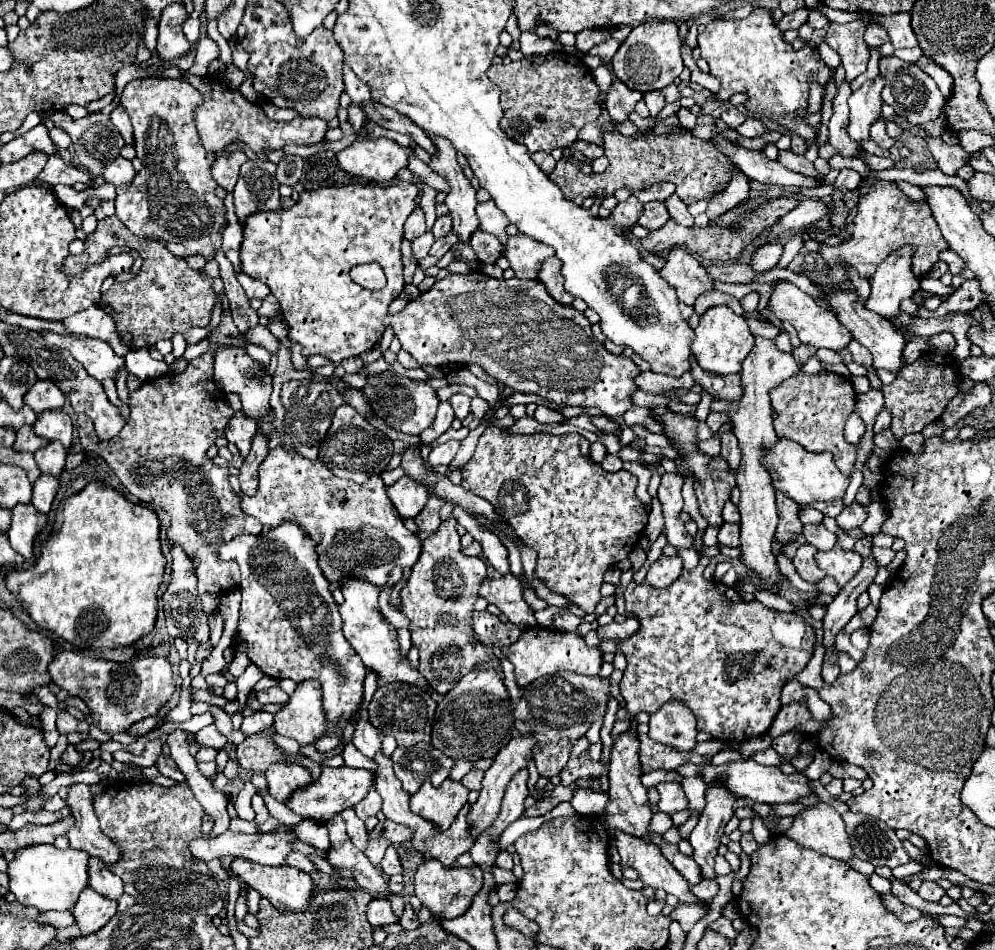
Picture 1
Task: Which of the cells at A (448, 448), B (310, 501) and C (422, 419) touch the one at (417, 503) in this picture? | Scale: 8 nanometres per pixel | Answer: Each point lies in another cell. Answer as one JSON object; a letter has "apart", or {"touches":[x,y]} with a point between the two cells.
{"A":"apart","B":{"touches":[393,505]},"C":"apart"}

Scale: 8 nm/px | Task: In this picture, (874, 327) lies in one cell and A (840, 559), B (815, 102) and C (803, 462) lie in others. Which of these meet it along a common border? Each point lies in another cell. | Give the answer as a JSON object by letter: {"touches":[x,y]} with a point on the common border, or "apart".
{"A":"apart","B":"apart","C":"apart"}

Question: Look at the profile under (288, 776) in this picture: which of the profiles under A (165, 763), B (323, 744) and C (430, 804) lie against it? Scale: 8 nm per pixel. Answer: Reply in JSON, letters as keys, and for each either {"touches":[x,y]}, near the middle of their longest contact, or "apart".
{"A":"apart","B":"apart","C":"apart"}

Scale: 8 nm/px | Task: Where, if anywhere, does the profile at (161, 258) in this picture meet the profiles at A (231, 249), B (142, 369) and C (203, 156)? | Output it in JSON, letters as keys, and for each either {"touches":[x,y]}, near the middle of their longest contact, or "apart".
{"A":"apart","B":{"touches":[138,348]},"C":{"touches":[147,238]}}

